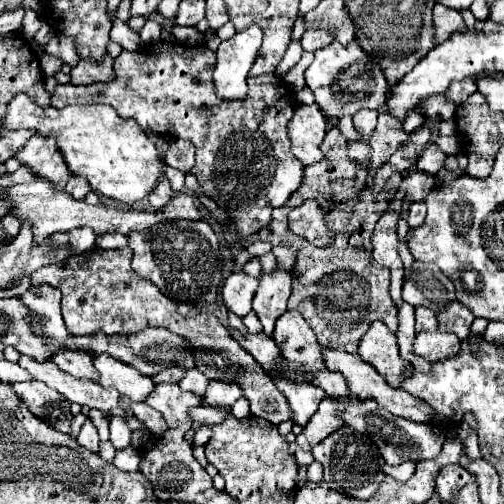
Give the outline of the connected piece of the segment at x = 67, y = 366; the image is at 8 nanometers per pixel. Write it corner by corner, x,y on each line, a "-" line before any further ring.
61,346
61,352
53,352
51,360
67,374
75,378
87,378
95,380
97,370
93,368
93,356
91,352
81,352
77,348
65,348

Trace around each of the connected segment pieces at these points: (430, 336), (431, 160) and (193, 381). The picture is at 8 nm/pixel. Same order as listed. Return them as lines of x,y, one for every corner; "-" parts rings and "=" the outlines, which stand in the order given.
423,330
415,338
413,352
429,362
447,360
459,354
459,338
441,330
=
429,142
429,144
425,146
425,150
423,150
423,154
421,154
419,160
417,160
417,170
419,170
419,172
425,172
425,174
429,174
429,176
435,176
435,174
443,168
445,158
447,158
447,154
445,154
437,144
=
195,368
195,370
187,370
185,376
183,376
177,384
179,384
181,388
189,390
189,392
195,392
195,394
203,396
203,394
205,394
205,388
207,388
207,384
209,384
209,380
205,378
205,374
201,374
201,372

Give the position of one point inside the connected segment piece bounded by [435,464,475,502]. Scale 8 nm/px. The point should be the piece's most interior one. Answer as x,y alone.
451,478

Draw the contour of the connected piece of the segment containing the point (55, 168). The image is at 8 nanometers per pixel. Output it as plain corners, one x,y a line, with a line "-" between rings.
35,134
15,156
19,164
33,170
39,178
47,178
57,188
65,188
67,178
71,176
69,168
65,168
65,162
61,160
61,154
55,146
53,138
43,138

